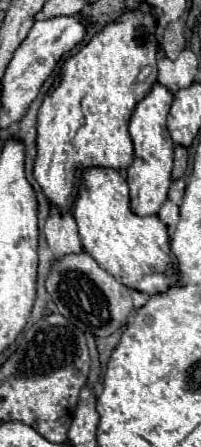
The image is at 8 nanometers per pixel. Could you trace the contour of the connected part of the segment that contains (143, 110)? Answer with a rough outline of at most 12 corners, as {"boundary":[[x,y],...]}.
{"boundary":[[155,84],[135,106],[127,168],[131,210],[155,216],[167,202],[175,142],[173,94]]}

